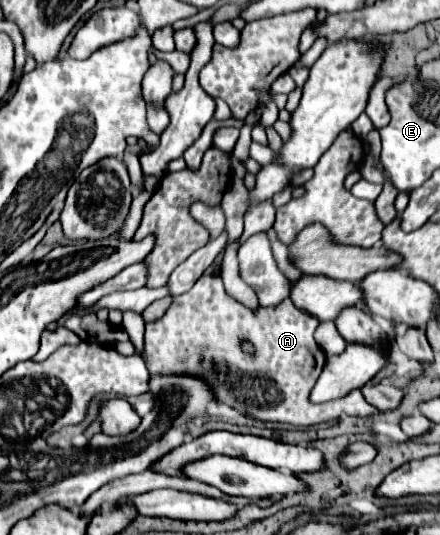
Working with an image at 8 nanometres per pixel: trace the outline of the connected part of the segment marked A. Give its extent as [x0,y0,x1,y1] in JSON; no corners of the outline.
[145,276,379,426]

